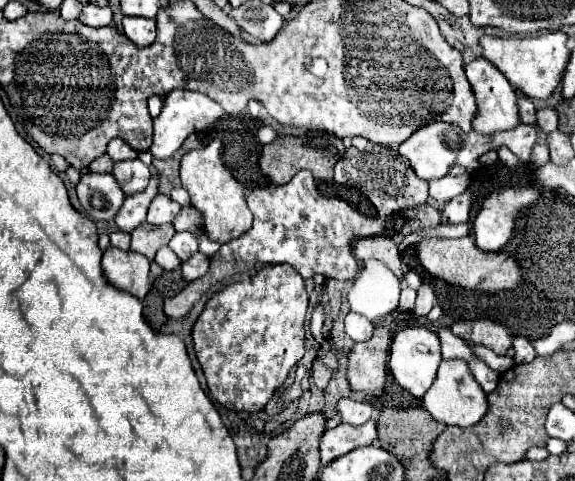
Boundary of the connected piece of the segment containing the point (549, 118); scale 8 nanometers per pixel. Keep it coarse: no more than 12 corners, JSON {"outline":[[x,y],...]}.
{"outline":[[555,107],[537,111],[537,125],[545,133],[555,131],[559,115]]}

